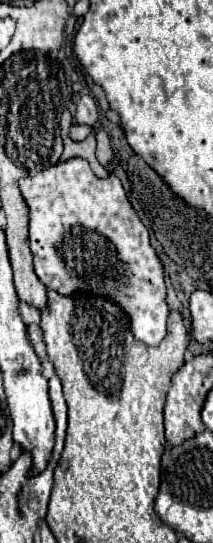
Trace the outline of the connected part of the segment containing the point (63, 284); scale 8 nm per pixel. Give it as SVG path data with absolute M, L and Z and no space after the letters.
M75 157L65 163L51 165L33 177L23 177L19 187L29 205L29 243L35 273L41 283L47 289L61 291L61 295L71 295L73 291L97 291L97 295L113 299L119 307L123 307L123 311L129 313L135 339L147 345L159 345L165 337L165 323L169 315L163 263L149 243L149 229L129 205L121 181L113 173L107 179L95 177L89 163Z

